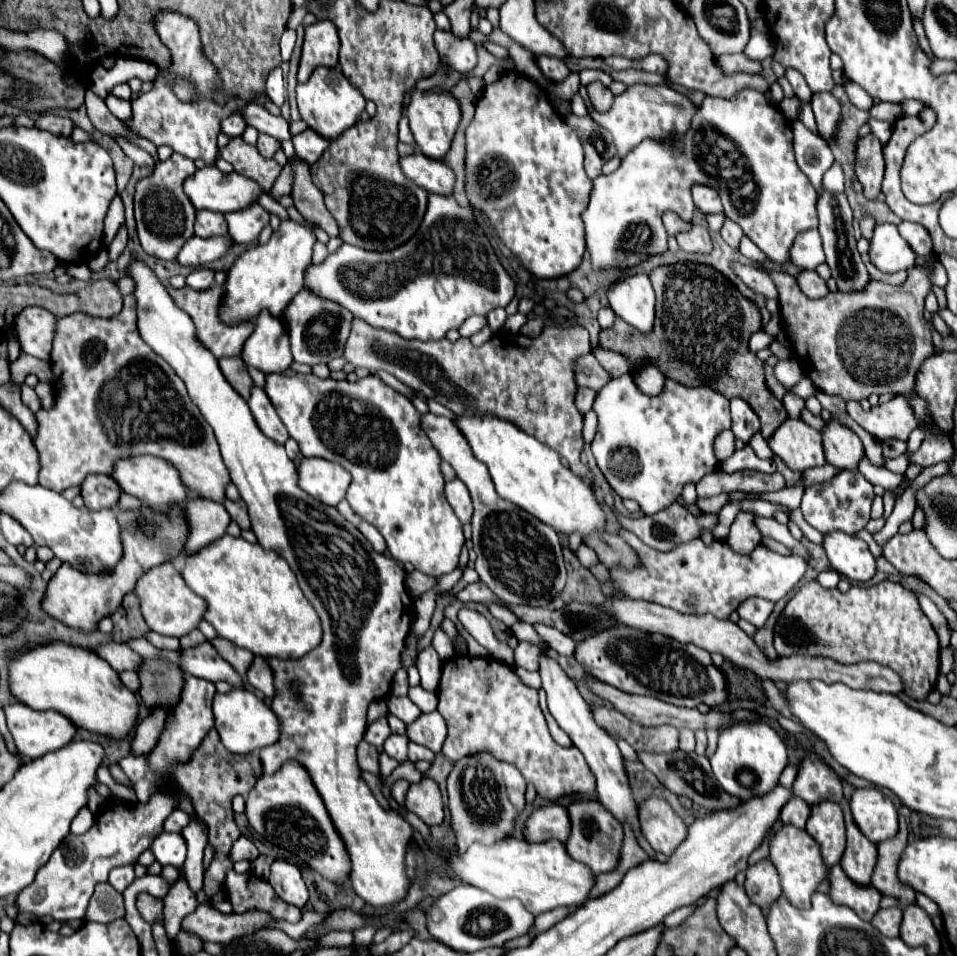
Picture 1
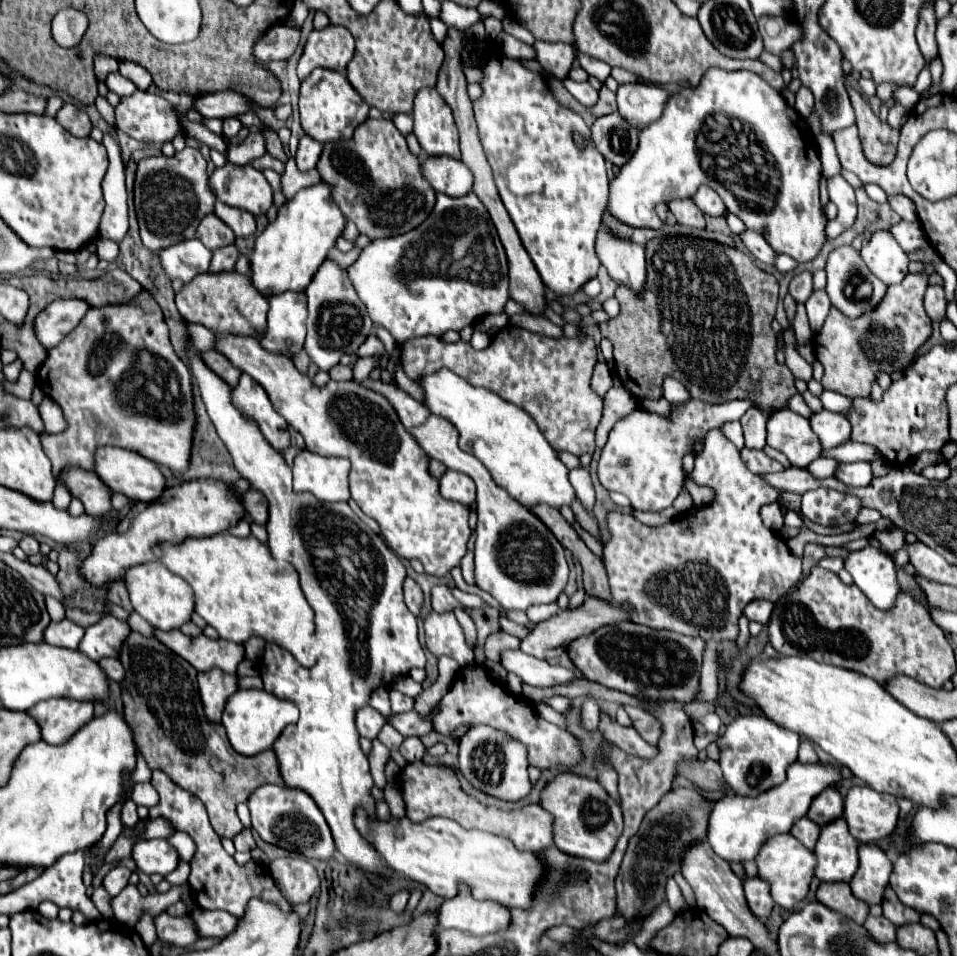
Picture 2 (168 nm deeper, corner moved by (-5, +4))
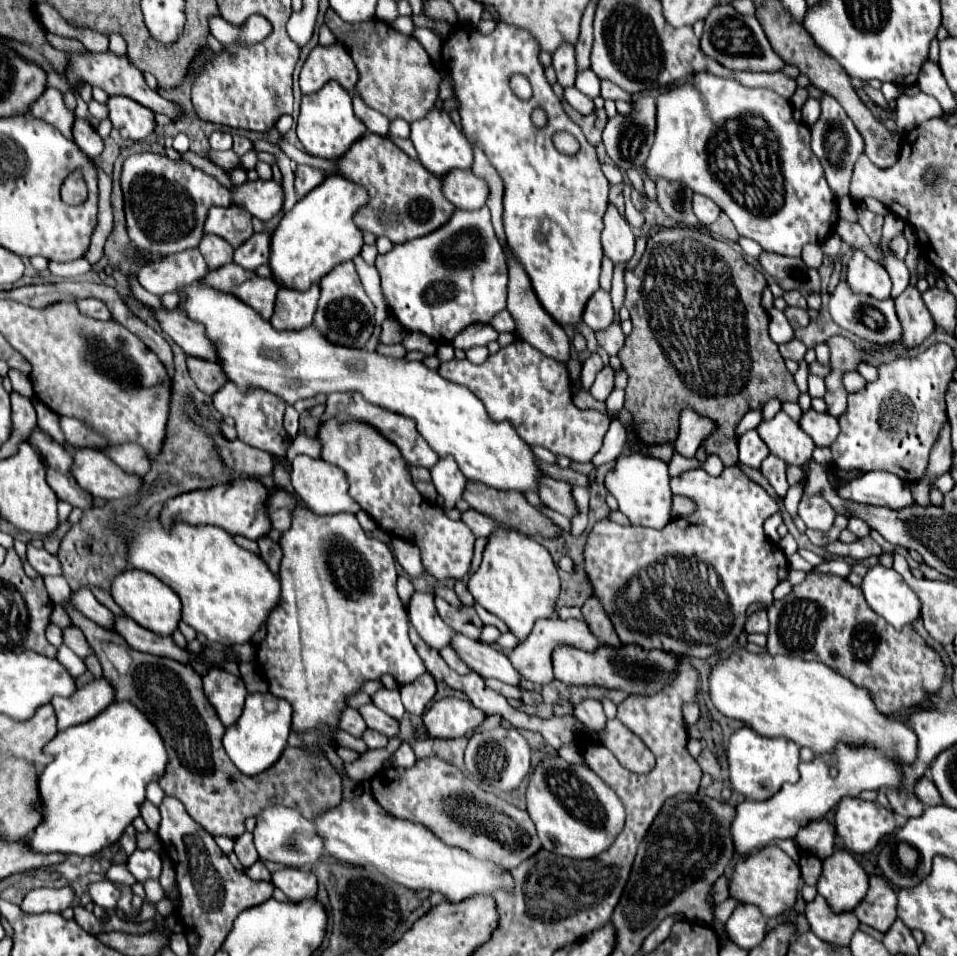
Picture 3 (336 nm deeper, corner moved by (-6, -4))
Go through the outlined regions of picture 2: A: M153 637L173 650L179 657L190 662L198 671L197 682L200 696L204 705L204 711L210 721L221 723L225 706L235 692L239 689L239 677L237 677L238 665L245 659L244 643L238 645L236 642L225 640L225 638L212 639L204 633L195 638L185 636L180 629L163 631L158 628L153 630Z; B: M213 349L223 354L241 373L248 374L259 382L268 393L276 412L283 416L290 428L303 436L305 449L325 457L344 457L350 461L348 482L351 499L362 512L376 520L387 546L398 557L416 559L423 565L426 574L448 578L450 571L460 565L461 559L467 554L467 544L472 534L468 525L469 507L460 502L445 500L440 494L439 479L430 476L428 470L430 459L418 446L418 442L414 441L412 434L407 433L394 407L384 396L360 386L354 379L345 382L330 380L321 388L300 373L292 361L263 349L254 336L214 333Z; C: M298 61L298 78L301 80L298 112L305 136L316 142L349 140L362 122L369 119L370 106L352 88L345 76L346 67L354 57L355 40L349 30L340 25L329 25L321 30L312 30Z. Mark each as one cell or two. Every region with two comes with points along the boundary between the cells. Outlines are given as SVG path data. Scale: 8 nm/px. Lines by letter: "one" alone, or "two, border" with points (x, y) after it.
A: two, border (199, 673), (216, 667), (224, 672), (236, 674)
B: one
C: two, border (343, 74), (334, 69), (318, 67), (301, 80)

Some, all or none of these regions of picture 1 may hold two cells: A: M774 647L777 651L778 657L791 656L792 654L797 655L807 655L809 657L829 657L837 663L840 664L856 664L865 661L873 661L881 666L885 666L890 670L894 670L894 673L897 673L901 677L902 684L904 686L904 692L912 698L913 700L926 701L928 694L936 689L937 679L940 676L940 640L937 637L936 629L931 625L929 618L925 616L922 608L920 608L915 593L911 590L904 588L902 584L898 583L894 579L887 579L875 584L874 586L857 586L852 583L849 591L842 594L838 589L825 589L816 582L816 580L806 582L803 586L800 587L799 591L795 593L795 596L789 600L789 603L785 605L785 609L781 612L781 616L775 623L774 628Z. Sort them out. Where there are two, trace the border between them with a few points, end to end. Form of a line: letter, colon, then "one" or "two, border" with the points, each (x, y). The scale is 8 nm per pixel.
A: one

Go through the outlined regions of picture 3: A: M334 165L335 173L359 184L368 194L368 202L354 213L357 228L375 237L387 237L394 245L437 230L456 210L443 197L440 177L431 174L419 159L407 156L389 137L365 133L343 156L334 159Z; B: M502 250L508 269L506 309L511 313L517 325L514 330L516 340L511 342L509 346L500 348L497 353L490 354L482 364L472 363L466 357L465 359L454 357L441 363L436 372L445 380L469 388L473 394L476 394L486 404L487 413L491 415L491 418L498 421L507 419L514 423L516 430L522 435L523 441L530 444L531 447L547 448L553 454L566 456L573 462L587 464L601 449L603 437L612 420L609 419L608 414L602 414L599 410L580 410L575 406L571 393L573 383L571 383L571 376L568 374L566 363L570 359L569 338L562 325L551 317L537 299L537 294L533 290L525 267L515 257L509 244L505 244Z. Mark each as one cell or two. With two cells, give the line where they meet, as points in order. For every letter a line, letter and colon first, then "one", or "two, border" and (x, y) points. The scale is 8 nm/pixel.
A: one
B: two, border (516, 339), (523, 339), (547, 356), (565, 362)

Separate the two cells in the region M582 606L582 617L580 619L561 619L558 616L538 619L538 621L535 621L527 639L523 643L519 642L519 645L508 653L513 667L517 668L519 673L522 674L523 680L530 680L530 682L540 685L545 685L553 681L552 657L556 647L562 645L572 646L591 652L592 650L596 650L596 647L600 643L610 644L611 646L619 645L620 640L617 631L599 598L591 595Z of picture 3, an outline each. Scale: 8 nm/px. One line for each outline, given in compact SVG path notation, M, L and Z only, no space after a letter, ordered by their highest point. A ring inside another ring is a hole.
M591 595L582 606L582 617L599 640L599 643L618 646L620 640L617 631L599 598Z
M558 616L549 617L547 619L538 619L535 621L529 636L523 643L508 653L513 667L517 668L522 674L523 680L545 685L554 680L554 671L552 667L553 651L559 646L572 646L580 650L591 652L598 647L599 640L591 631L591 628L585 622L584 618L580 619L561 619Z

